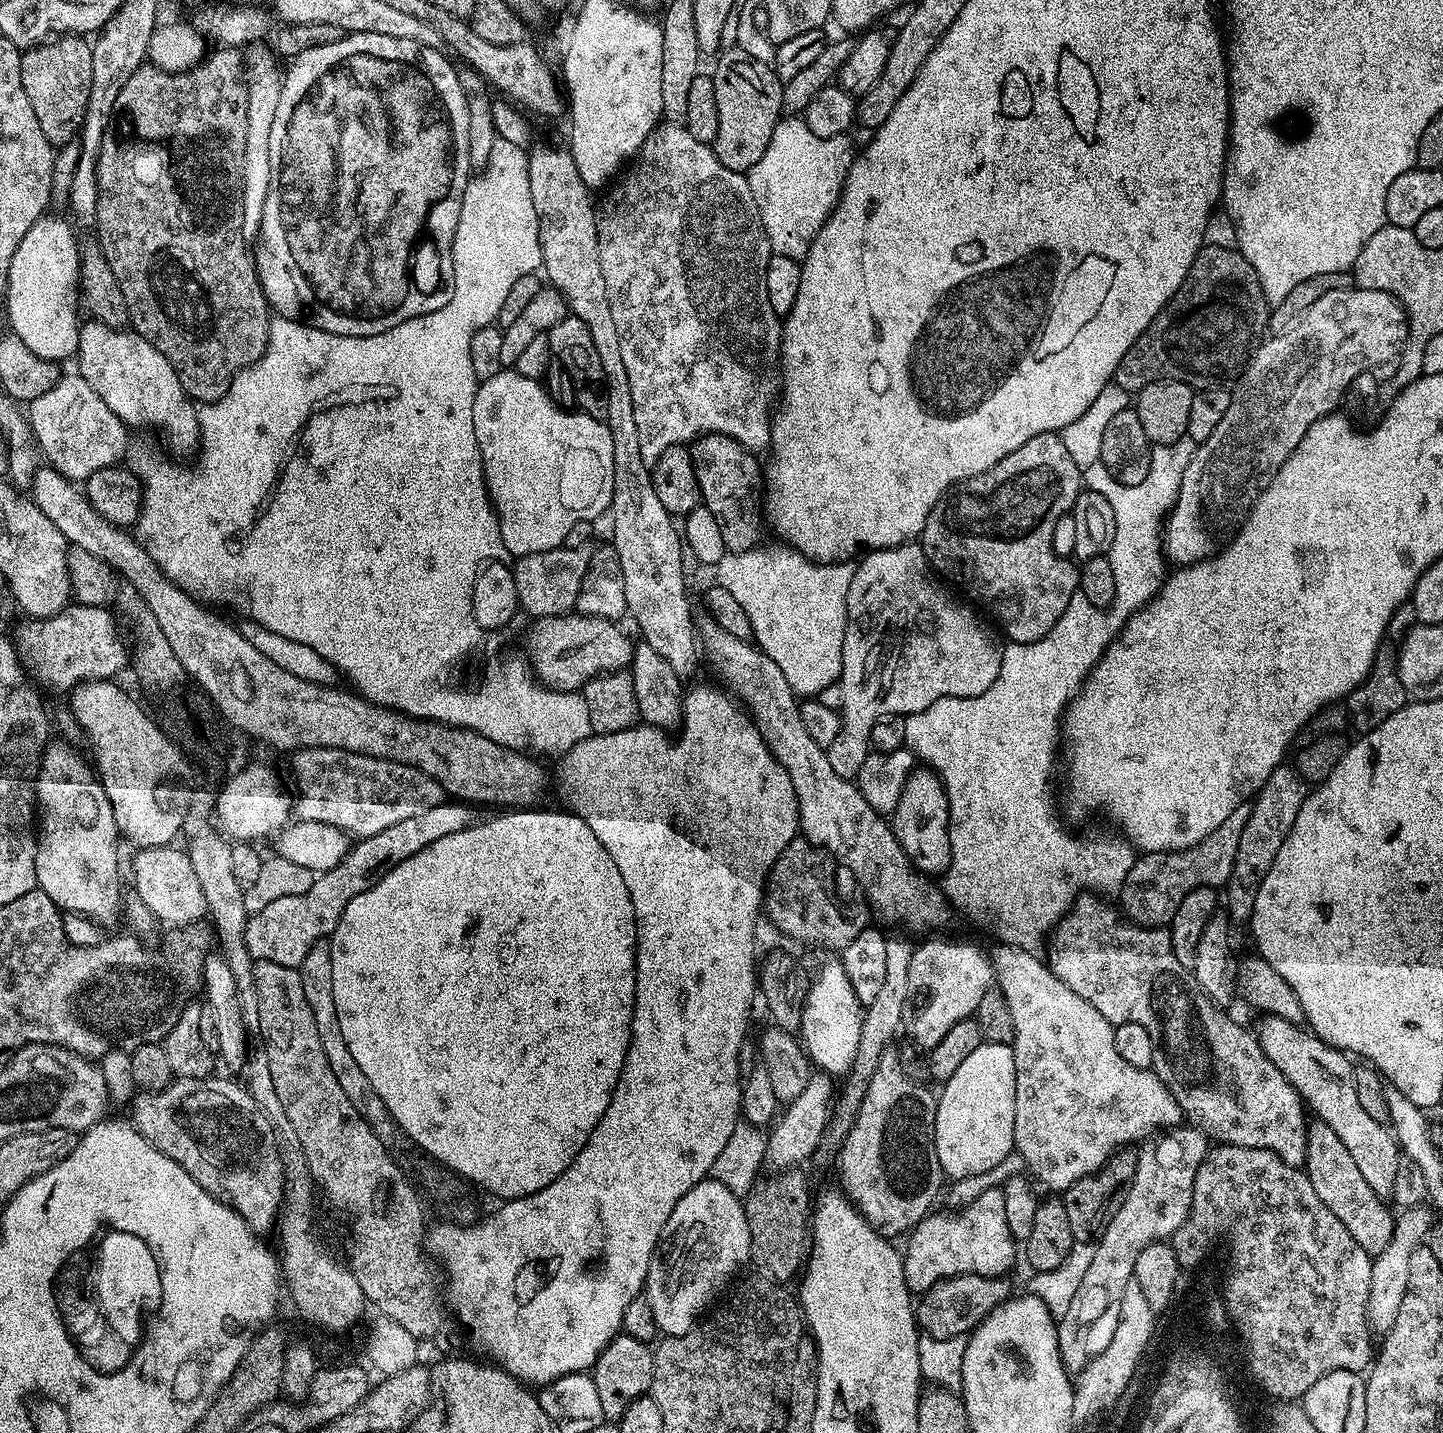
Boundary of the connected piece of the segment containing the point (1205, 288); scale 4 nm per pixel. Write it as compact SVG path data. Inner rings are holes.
M1205 243L1194 258L1186 278L1179 290L1172 295L1170 302L1156 315L1154 322L1141 334L1134 346L1126 350L1114 383L1122 386L1129 394L1141 392L1146 386L1163 380L1173 380L1195 385L1200 382L1228 382L1243 373L1249 359L1250 347L1259 345L1269 331L1270 305L1268 293L1262 286L1260 274L1250 266L1250 262L1235 247L1223 248L1220 244Z

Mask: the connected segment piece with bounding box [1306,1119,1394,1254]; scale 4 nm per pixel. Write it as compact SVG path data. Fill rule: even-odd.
M1313 1119L1308 1127L1308 1146L1306 1171L1310 1186L1314 1188L1314 1194L1320 1199L1321 1205L1328 1208L1350 1230L1354 1242L1362 1246L1369 1254L1377 1254L1385 1250L1392 1236L1394 1216L1388 1213L1385 1201L1362 1178L1362 1170L1354 1166L1354 1158L1350 1158L1350 1150L1342 1146L1338 1134L1326 1126L1326 1122Z

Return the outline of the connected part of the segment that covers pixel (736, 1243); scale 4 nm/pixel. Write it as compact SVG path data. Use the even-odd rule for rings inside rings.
M712 1176L693 1184L686 1194L680 1196L665 1224L663 1238L653 1252L645 1280L646 1299L651 1307L657 1329L667 1337L681 1336L689 1331L697 1318L712 1300L714 1294L731 1278L732 1274L751 1257L748 1224L744 1207L725 1184Z

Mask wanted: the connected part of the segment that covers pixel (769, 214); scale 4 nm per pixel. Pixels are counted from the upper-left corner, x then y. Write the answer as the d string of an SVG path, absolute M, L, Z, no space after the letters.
M782 118L774 126L774 134L766 146L762 158L749 170L748 189L752 195L752 207L756 210L758 223L762 229L763 239L772 247L771 251L777 256L789 256L792 260L799 261L812 244L812 239L818 230L828 220L828 216L840 200L840 191L844 188L844 180L854 159L852 144L847 135L834 138L818 138L810 134L803 119Z

